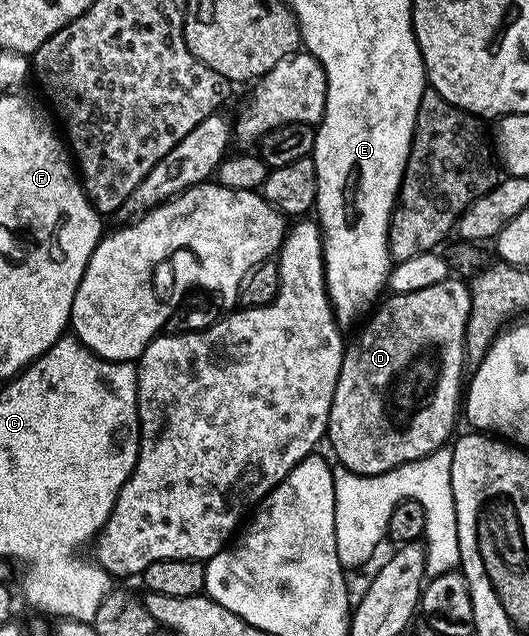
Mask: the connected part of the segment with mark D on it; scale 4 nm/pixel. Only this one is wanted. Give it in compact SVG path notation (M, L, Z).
M449 275L444 281L434 283L433 286L423 287L418 291L409 293L393 292L390 299L381 300L378 308L367 318L368 326L356 337L356 342L349 344L344 350L342 367L338 375L338 383L334 387L334 399L328 416L328 432L326 434L326 445L332 448L334 456L340 460L339 464L363 477L370 475L382 475L402 463L410 463L430 455L436 449L443 449L449 444L453 436L452 428L456 425L456 413L462 409L462 386L466 381L466 350L464 340L466 339L466 323L470 319L470 303L472 302L471 288L463 280Z

